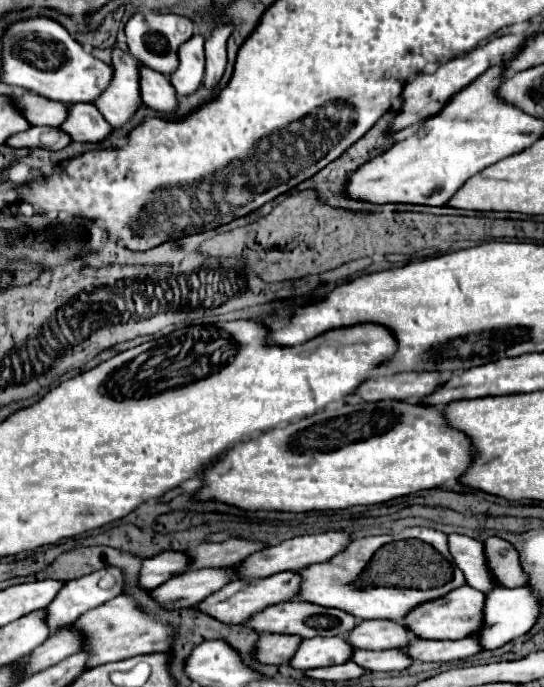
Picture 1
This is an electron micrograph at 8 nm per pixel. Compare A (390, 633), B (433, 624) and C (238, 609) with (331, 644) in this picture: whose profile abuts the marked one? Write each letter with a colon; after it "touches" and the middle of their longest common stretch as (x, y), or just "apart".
A: touches (349, 644)
B: apart
C: apart

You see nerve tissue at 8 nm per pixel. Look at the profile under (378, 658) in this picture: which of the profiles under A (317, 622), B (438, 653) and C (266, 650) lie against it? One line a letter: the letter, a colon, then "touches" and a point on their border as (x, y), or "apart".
A: apart
B: touches (407, 655)
C: apart

